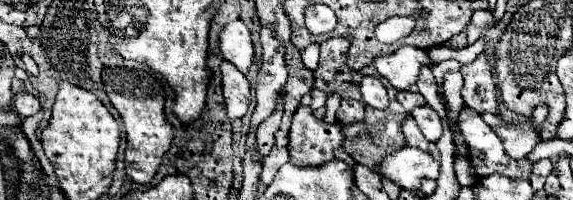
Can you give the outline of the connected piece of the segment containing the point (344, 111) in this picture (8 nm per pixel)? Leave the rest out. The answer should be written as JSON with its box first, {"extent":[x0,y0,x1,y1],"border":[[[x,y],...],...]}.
{"extent":[337,100,365,124],"border":[[[341,100],[341,106],[337,110],[337,122],[339,124],[355,124],[355,122],[361,122],[363,120],[363,114],[365,114],[365,104],[363,102],[357,102],[357,100]]]}

